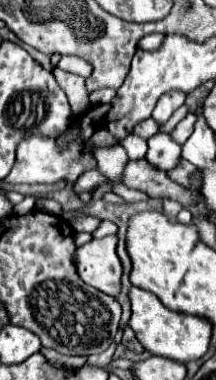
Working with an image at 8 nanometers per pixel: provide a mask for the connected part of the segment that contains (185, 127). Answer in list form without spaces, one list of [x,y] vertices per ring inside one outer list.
[[[189,112],[189,114],[175,126],[175,130],[171,132],[173,140],[177,140],[179,144],[185,144],[185,140],[187,140],[187,138],[191,136],[191,132],[193,132],[193,122],[195,122],[195,114]]]

